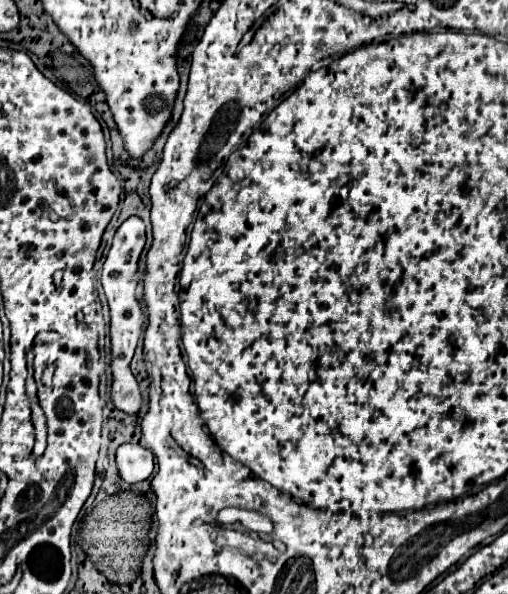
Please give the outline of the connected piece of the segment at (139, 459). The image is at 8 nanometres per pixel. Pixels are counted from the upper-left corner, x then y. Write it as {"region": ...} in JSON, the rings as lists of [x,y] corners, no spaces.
{"region":[[[125,443],[116,452],[118,474],[124,482],[142,482],[152,474],[152,452],[144,450],[139,443]]]}

